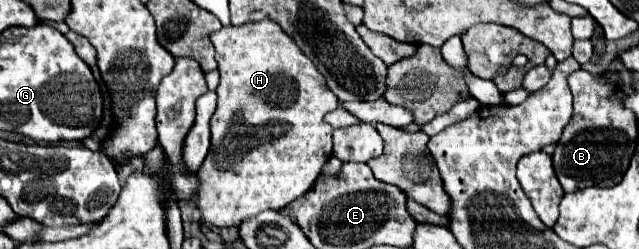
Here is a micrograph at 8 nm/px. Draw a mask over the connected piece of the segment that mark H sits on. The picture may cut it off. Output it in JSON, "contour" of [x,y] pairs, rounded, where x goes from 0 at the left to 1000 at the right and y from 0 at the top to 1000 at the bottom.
{"contour":[[[402,80],[402,88],[387,88],[387,96],[377,96],[377,104],[349,104],[346,120],[333,129],[330,145],[330,177],[336,185],[336,241],[343,257],[343,297],[346,297],[346,321],[343,321],[343,345],[340,345],[340,450],[333,458],[330,474],[330,602],[311,683],[311,723],[315,723],[315,747],[311,747],[311,771],[308,771],[308,827],[315,843],[315,867],[321,876],[324,900],[330,908],[371,908],[377,900],[387,867],[399,867],[412,843],[433,843],[433,835],[443,835],[449,827],[455,803],[468,795],[474,771],[480,771],[480,755],[487,755],[487,739],[493,739],[505,659],[518,635],[518,530],[521,530],[521,506],[509,490],[509,458],[524,442],[531,426],[531,402],[527,386],[512,353],[509,337],[509,313],[502,305],[502,289],[496,289],[493,257],[468,201],[468,185],[455,161],[455,145],[449,145],[440,104],[430,88],[430,80]]]}

